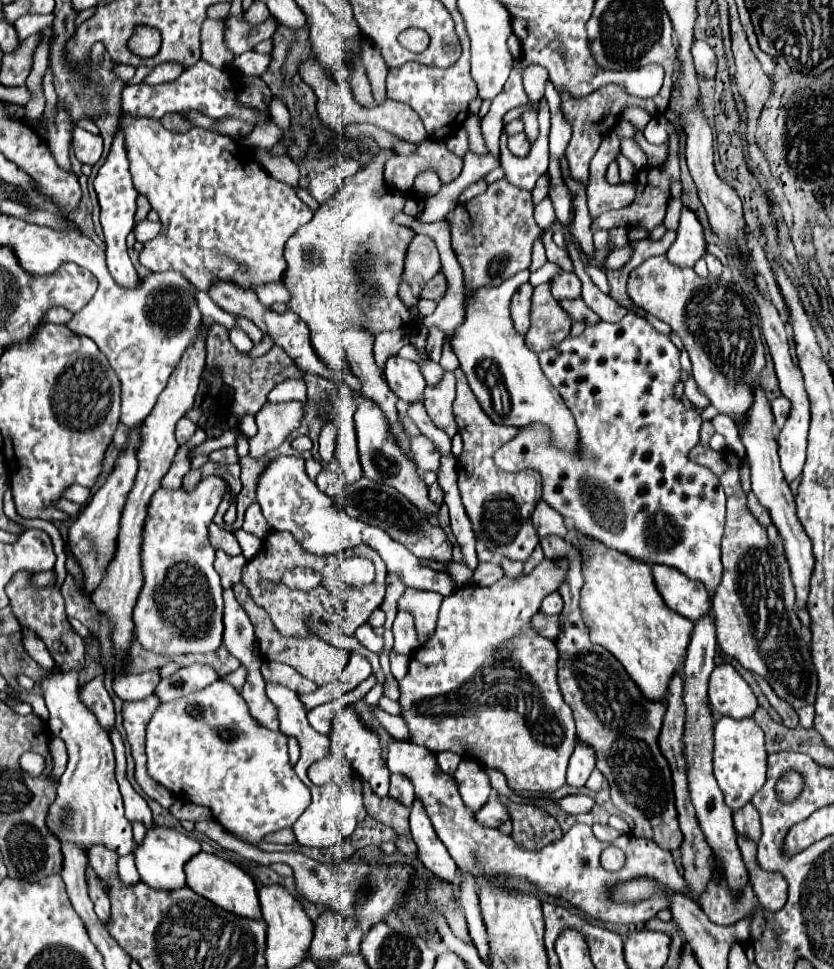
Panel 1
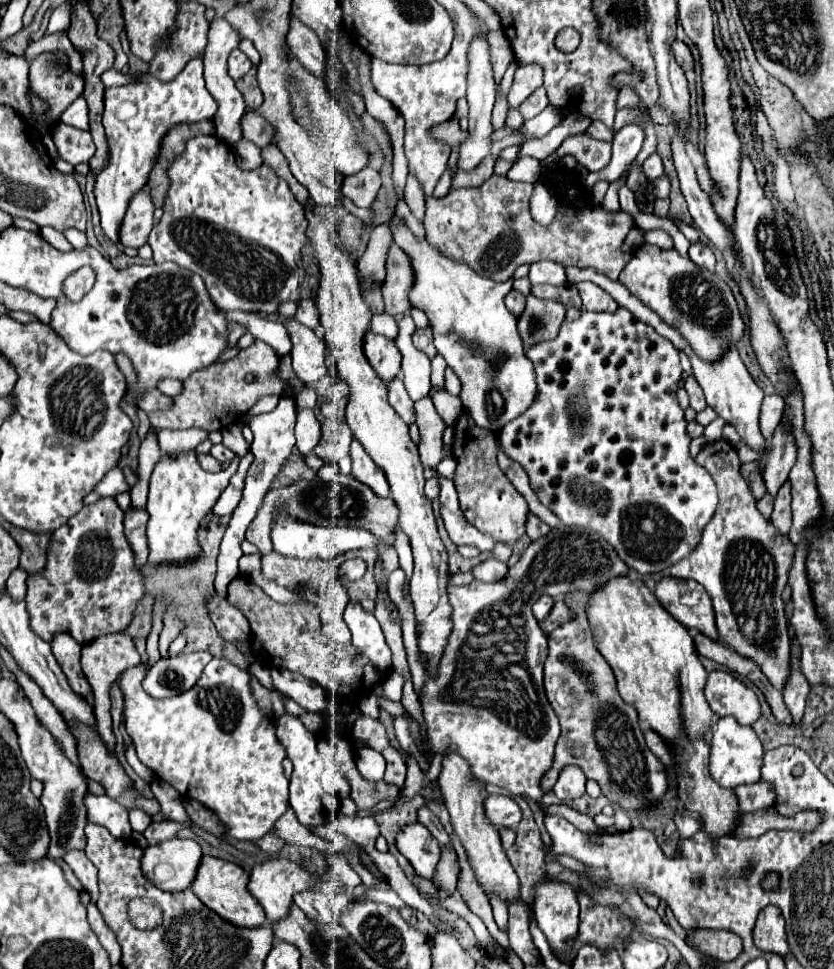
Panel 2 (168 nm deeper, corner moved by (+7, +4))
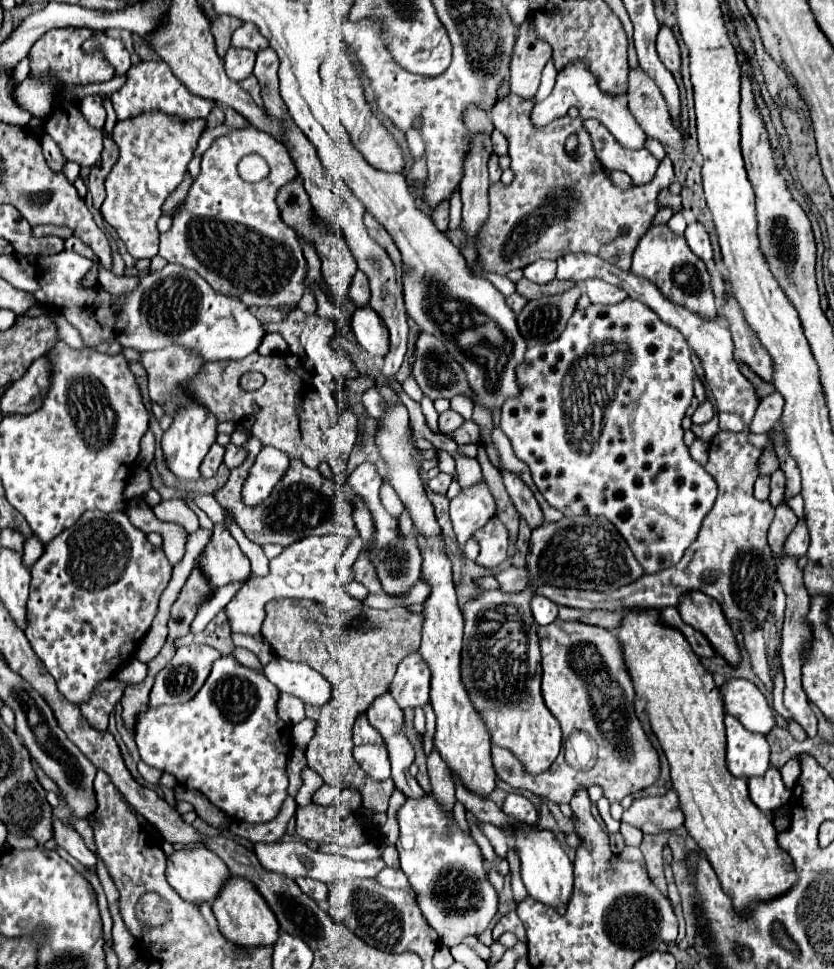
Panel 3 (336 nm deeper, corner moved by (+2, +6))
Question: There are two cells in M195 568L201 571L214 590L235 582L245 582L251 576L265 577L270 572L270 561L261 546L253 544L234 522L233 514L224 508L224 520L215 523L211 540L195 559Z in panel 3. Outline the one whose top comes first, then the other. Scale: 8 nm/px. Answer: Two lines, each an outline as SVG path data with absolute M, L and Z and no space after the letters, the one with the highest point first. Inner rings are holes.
M224 508L224 520L215 523L211 540L195 559L195 568L201 571L214 590L235 582L245 582L252 576L249 558L241 552L228 526L233 514Z
M232 522L228 526L228 531L230 531L231 535L234 535L241 552L249 558L252 576L265 577L270 572L270 561L263 553L261 546L253 544L250 539L247 539L236 522Z

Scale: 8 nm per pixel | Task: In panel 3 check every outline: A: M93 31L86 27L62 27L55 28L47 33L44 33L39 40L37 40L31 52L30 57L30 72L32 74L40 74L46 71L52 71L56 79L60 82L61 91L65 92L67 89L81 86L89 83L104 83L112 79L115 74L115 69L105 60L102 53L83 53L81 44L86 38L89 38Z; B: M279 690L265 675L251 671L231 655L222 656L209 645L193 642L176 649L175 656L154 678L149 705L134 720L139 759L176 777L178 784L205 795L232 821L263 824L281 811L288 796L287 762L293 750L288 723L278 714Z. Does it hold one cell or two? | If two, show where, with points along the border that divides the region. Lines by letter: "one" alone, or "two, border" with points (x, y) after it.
A: one
B: two, border (222, 656), (212, 663), (206, 679), (188, 700), (157, 706), (149, 704)

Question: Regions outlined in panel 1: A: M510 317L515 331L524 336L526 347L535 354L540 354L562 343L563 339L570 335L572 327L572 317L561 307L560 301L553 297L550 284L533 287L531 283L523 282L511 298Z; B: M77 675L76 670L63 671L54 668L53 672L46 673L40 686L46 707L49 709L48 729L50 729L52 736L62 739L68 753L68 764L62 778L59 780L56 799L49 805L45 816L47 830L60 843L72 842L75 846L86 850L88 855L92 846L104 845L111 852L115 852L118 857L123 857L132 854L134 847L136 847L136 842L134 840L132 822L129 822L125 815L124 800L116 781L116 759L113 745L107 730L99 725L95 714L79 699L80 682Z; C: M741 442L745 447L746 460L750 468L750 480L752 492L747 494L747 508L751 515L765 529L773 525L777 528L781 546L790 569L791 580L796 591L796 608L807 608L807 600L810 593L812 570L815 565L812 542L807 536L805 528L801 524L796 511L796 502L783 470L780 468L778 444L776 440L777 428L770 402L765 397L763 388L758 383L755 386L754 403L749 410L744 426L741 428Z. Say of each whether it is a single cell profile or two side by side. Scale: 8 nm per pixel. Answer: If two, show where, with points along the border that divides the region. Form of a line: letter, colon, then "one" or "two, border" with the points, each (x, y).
A: two, border (534, 287), (529, 306), (529, 326), (524, 335)
B: one
C: two, border (751, 492), (768, 512), (772, 524)

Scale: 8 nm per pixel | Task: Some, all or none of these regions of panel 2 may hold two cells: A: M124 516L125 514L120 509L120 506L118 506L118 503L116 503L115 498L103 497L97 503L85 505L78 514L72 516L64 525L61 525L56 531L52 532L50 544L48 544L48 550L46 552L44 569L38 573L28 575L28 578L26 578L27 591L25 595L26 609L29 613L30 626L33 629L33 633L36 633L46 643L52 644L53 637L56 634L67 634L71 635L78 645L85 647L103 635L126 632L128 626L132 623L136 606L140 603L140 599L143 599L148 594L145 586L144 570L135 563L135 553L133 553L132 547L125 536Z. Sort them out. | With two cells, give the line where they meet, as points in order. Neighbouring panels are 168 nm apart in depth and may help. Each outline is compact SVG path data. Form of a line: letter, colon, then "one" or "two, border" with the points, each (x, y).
A: one

